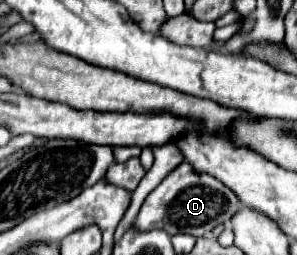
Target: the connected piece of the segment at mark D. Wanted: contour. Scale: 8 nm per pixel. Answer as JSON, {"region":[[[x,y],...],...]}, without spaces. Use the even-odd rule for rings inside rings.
{"region":[[[181,162],[175,170],[171,170],[163,182],[145,198],[139,216],[133,222],[133,228],[139,232],[149,230],[165,230],[169,236],[175,234],[191,234],[195,238],[211,234],[217,224],[229,220],[239,208],[239,200],[233,192],[225,188],[217,178],[209,174],[197,174],[187,162]]]}

